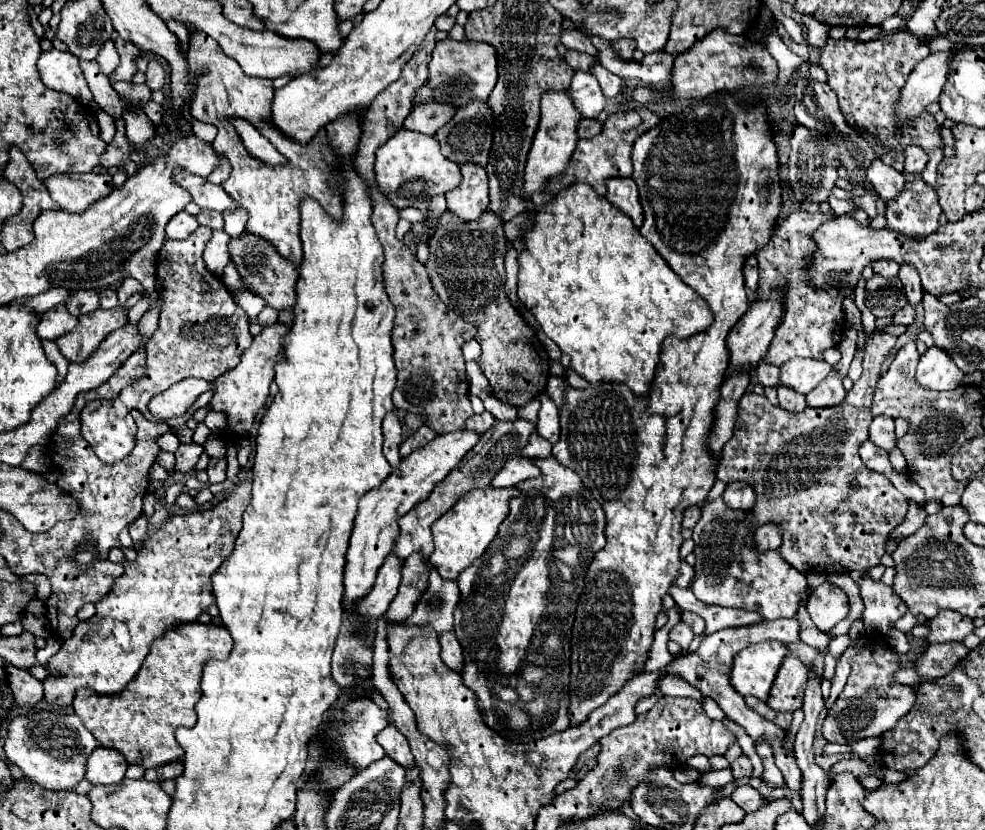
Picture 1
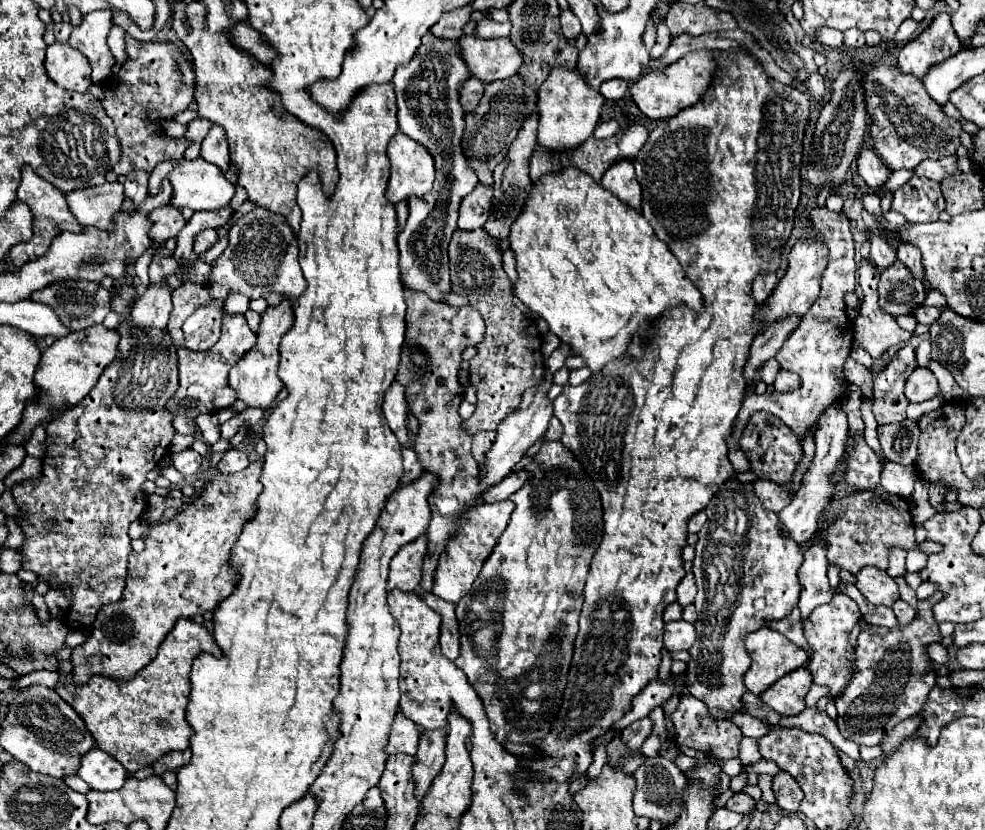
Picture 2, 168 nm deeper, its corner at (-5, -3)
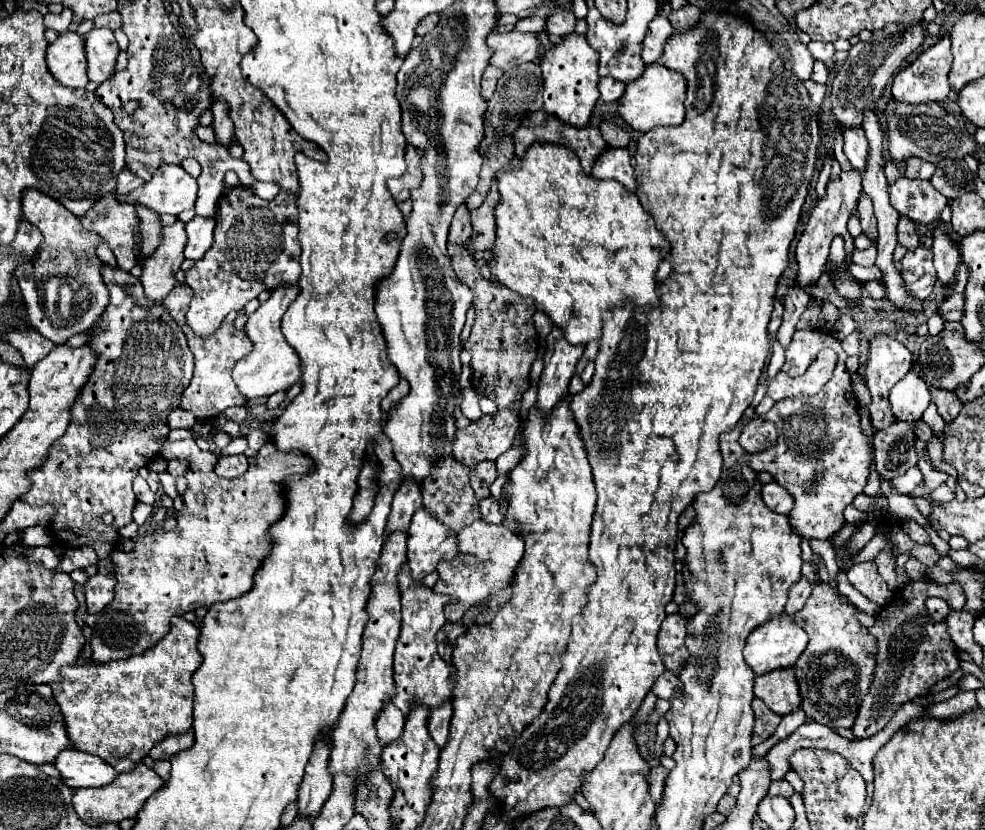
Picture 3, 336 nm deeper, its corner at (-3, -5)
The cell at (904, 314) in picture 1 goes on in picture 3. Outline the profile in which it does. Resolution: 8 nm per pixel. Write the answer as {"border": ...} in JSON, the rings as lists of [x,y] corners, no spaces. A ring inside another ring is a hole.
{"border":[[[953,294],[947,300],[941,302],[939,306],[939,316],[945,320],[961,320],[961,314],[965,310],[965,296],[963,294]]]}

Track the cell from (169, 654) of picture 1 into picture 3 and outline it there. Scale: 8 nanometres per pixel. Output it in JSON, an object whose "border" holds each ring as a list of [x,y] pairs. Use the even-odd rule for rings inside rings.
{"border":[[[173,616],[169,634],[161,638],[157,646],[141,654],[135,654],[133,658],[113,660],[109,664],[107,662],[105,664],[83,662],[81,666],[79,664],[63,666],[61,682],[53,682],[51,690],[65,718],[65,730],[69,734],[71,746],[81,752],[99,756],[103,762],[113,766],[117,772],[129,772],[165,736],[183,734],[185,730],[189,730],[193,724],[191,676],[197,670],[197,666],[201,666],[201,654],[197,650],[197,640],[199,640],[197,626],[187,622],[181,616]]]}

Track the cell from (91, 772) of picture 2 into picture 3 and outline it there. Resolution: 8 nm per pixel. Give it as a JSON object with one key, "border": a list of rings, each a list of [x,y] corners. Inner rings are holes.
{"border":[[[65,748],[53,762],[59,770],[61,780],[69,788],[89,788],[89,786],[105,786],[115,780],[117,772],[109,764],[101,762],[101,758],[93,754],[85,754],[73,748]]]}

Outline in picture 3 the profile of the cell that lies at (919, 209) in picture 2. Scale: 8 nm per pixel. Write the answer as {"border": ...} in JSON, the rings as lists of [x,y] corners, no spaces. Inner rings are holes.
{"border":[[[899,176],[889,186],[889,196],[899,214],[923,226],[937,222],[941,210],[949,204],[949,200],[939,194],[929,180],[911,180],[905,176]]]}

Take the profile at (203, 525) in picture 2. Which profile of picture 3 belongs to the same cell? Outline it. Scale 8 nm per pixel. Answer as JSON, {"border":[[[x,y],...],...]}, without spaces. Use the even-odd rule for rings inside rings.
{"border":[[[195,438],[187,440],[165,440],[161,456],[177,456],[189,462],[187,490],[181,494],[183,508],[177,512],[177,528],[167,532],[157,528],[155,534],[145,534],[137,538],[135,548],[131,552],[123,552],[119,548],[113,550],[109,560],[113,562],[113,578],[115,578],[115,598],[107,604],[99,614],[81,614],[81,620],[91,628],[91,650],[93,662],[111,662],[119,658],[129,658],[133,654],[141,654],[141,650],[153,648],[167,632],[171,616],[181,616],[185,612],[195,612],[197,608],[209,608],[215,602],[225,602],[247,594],[253,588],[253,574],[261,560],[273,548],[269,542],[269,526],[285,514],[285,480],[293,474],[307,474],[313,470],[313,460],[299,450],[277,450],[273,440],[269,438],[259,452],[251,458],[249,470],[241,478],[225,480],[213,472],[215,468],[215,452],[203,452],[197,448]]]}

